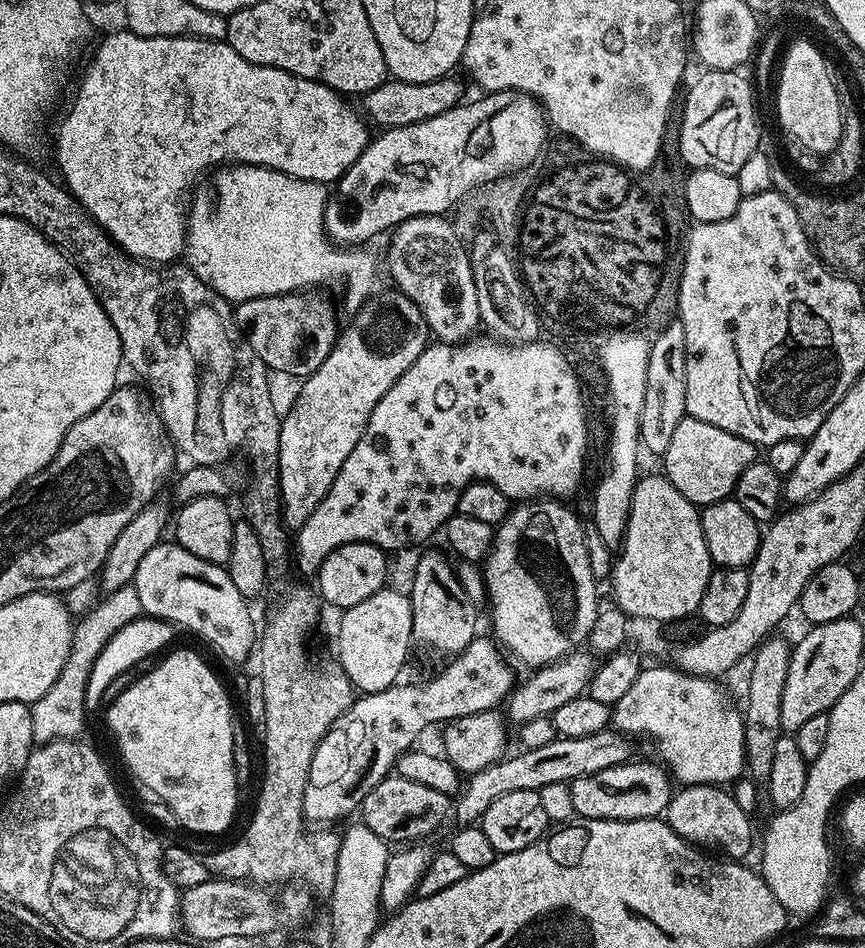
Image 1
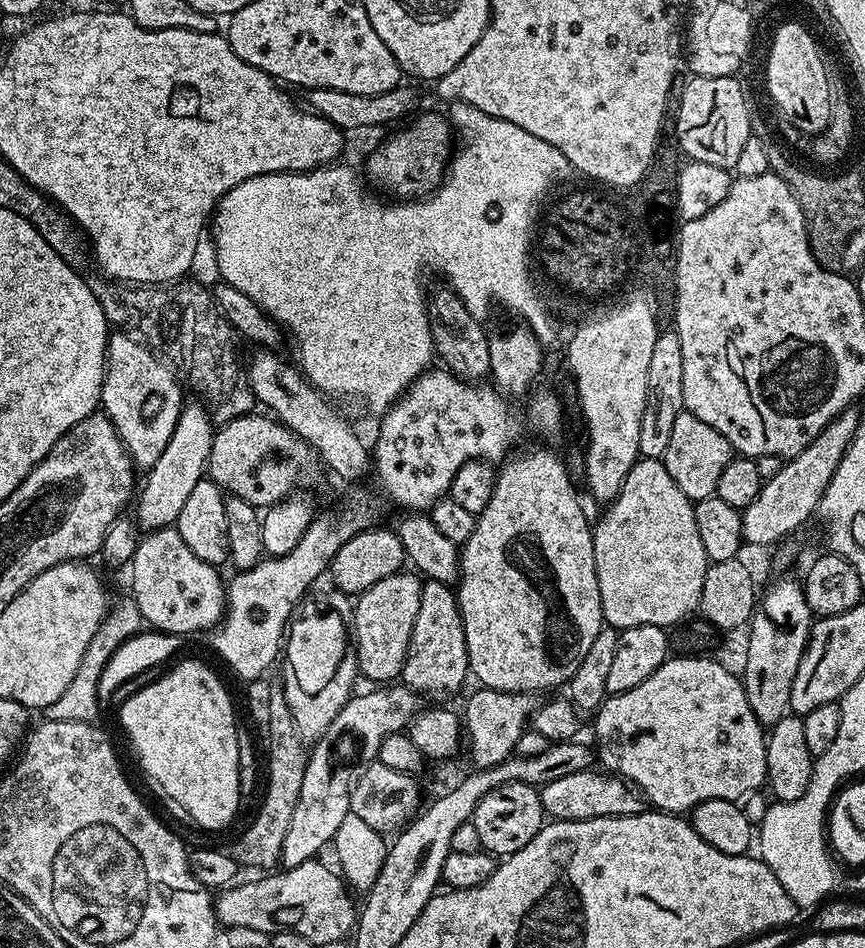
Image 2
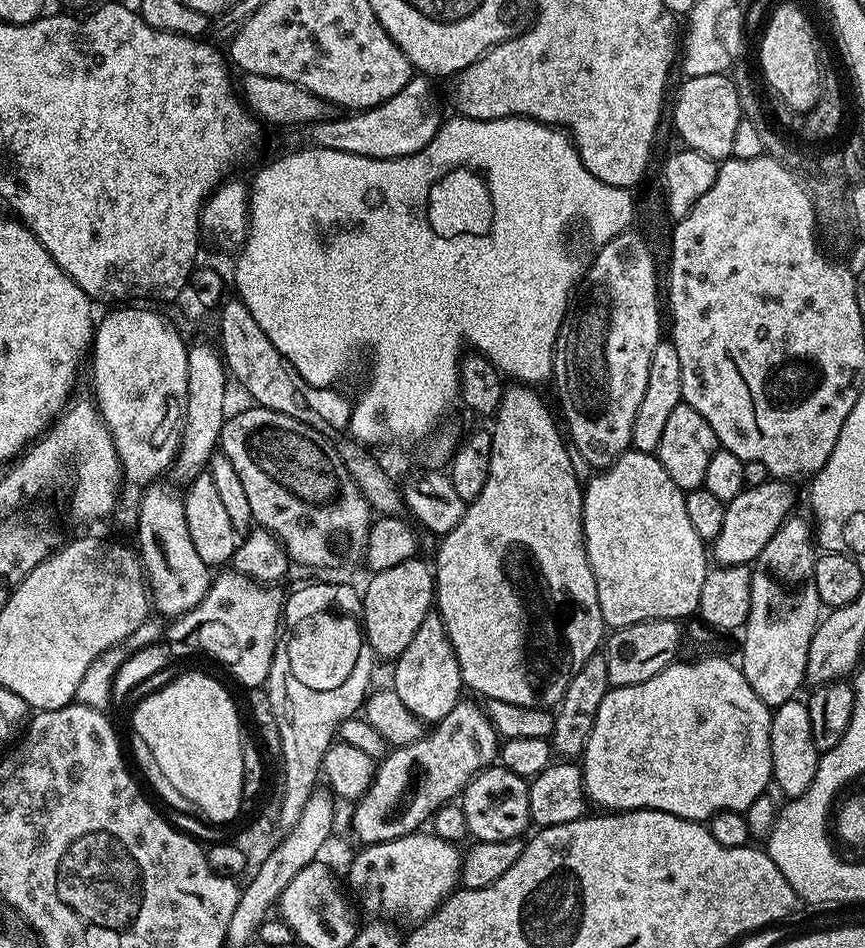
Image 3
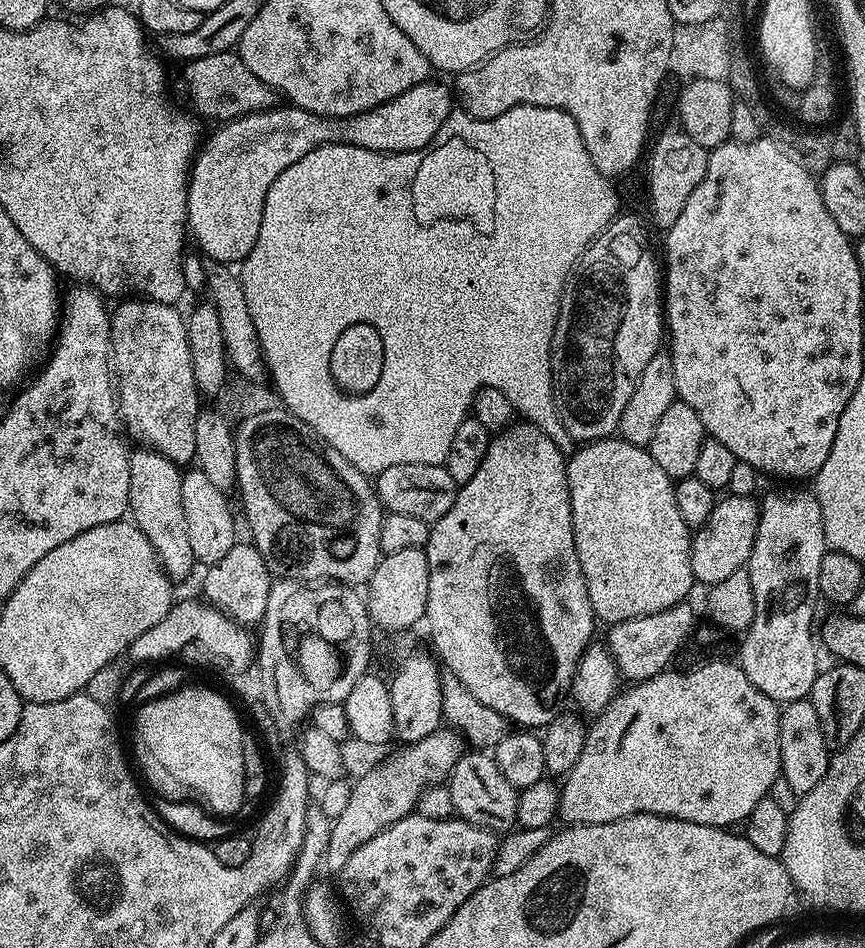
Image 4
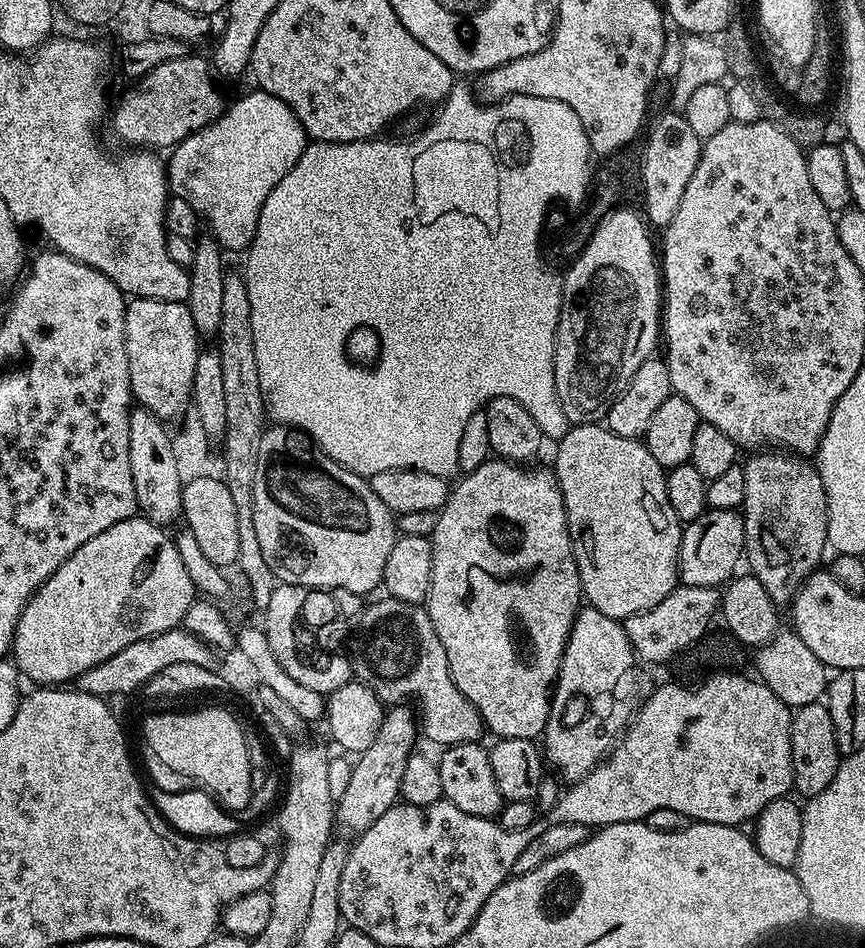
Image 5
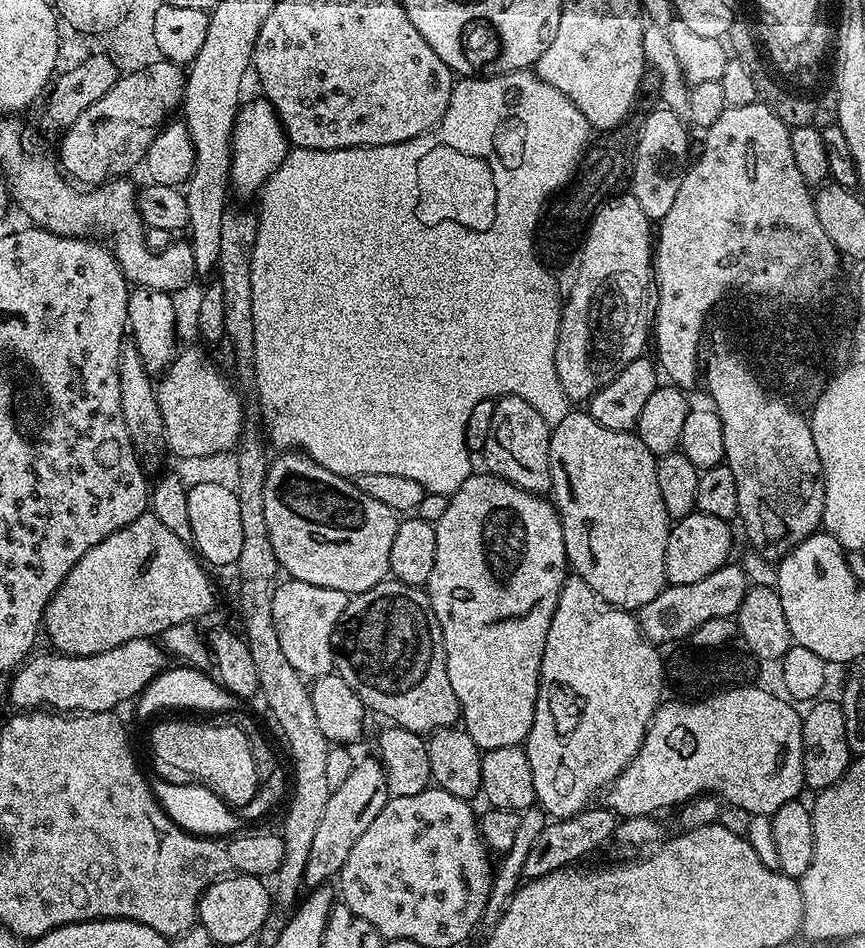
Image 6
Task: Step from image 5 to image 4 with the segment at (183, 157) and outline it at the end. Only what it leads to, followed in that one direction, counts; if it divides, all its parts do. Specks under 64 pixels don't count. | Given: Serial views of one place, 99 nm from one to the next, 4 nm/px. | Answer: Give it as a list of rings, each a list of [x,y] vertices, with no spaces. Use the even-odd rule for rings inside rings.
[[[429,78],[421,82],[418,86],[410,86],[410,90],[406,90],[402,94],[398,94],[398,98],[390,98],[390,102],[382,102],[382,106],[374,106],[370,110],[366,110],[362,114],[354,116],[319,116],[318,114],[310,114],[310,110],[302,110],[295,106],[277,106],[268,108],[265,112],[255,112],[254,114],[246,114],[237,120],[229,120],[221,123],[220,128],[212,137],[205,139],[201,143],[195,160],[192,162],[192,171],[188,173],[188,222],[187,231],[196,239],[196,244],[201,253],[209,260],[216,260],[219,264],[236,266],[243,262],[250,254],[250,250],[254,250],[254,242],[258,242],[258,230],[262,226],[262,210],[266,202],[266,194],[270,190],[270,186],[274,182],[274,178],[278,178],[278,174],[282,174],[282,170],[286,170],[289,166],[294,166],[294,162],[298,162],[298,158],[306,158],[306,154],[310,154],[310,150],[318,150],[318,146],[326,146],[327,144],[349,144],[350,146],[362,146],[362,150],[374,150],[375,152],[413,152],[419,148],[424,148],[432,139],[434,134],[438,134],[438,130],[442,130],[442,122],[446,122],[446,118],[454,110],[454,92],[451,87],[448,88],[444,84],[435,84],[435,79]]]

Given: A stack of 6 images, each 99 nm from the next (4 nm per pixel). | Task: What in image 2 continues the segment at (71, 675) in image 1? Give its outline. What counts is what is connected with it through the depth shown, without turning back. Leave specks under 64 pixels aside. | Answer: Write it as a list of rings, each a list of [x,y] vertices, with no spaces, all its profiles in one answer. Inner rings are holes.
[[[126,596],[126,599],[122,602],[117,605],[115,603],[108,616],[103,620],[102,626],[98,628],[98,633],[91,638],[86,653],[82,656],[82,662],[79,663],[78,671],[74,674],[74,679],[66,688],[66,692],[58,698],[57,702],[51,703],[44,709],[45,719],[52,721],[86,721],[88,723],[97,721],[98,710],[101,711],[102,708],[98,698],[100,676],[102,676],[102,672],[114,652],[120,648],[123,642],[139,633],[143,626],[141,612],[131,597]]]

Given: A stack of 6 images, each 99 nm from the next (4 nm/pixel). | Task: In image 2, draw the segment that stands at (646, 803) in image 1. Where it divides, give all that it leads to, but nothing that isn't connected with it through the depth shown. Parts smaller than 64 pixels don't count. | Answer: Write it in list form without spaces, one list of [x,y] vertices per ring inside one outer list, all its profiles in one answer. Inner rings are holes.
[[[589,770],[578,774],[565,774],[563,778],[554,778],[554,782],[543,785],[539,789],[540,801],[545,813],[552,820],[593,820],[594,818],[606,818],[607,816],[633,816],[645,811],[646,804],[641,793],[627,780],[607,771]]]

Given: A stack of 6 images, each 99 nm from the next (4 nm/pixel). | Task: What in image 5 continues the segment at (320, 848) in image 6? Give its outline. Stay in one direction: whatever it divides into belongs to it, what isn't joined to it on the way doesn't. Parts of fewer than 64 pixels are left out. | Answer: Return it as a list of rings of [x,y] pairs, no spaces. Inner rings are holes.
[[[398,704],[385,711],[382,726],[378,726],[378,735],[364,752],[355,757],[346,790],[335,801],[334,824],[339,831],[340,828],[351,834],[366,831],[401,799],[402,774],[406,774],[406,762],[417,747],[416,736],[418,740],[418,716],[408,704]]]

